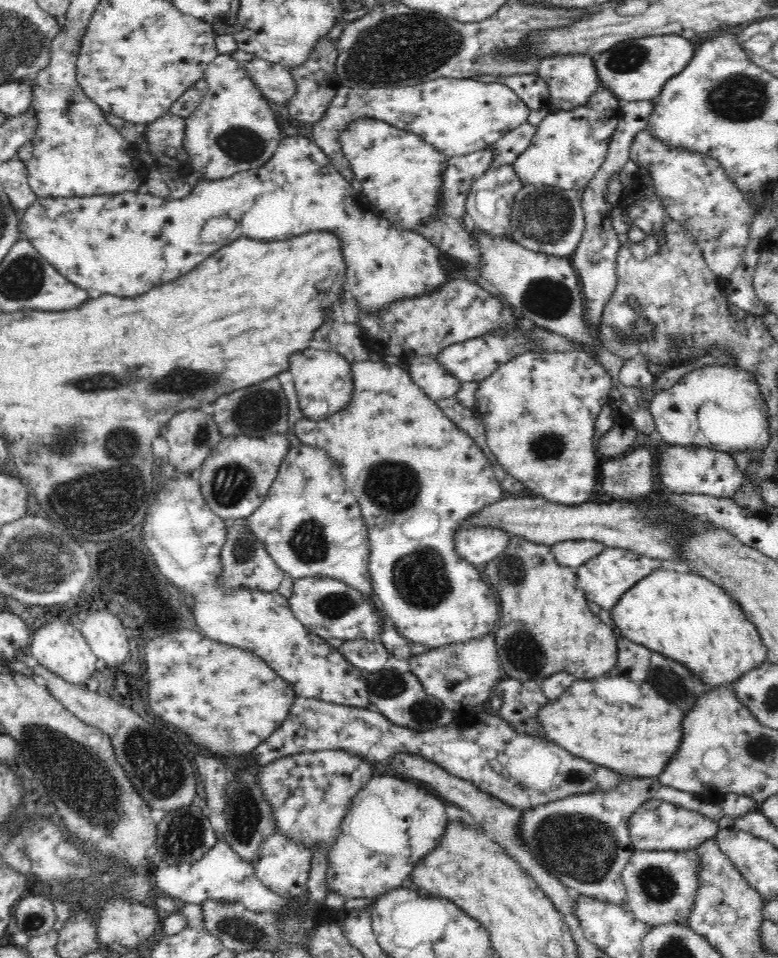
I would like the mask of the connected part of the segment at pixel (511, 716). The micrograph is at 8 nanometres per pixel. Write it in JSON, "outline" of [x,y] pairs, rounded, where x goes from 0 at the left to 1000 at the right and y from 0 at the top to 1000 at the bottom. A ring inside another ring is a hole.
{"outline":[[[648,706],[634,718],[632,727],[644,728],[644,740],[638,743],[661,757],[662,764],[699,771],[702,765],[690,753],[692,741],[704,733],[694,714],[686,710],[666,710]]]}

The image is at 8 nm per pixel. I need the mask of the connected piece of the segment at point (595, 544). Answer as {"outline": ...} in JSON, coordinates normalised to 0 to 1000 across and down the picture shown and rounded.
{"outline":[[[726,564],[707,569],[715,586],[738,595],[774,578],[779,572],[779,569],[766,564]]]}

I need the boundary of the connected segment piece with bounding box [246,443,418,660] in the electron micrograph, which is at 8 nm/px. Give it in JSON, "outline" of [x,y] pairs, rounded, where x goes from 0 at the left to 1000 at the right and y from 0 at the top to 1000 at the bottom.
{"outline":[[[391,462],[373,465],[357,497],[342,521],[316,542],[316,552],[342,571],[352,587],[379,604],[414,601],[434,604],[474,622],[491,644],[488,670],[501,684],[522,688],[537,677],[512,660],[504,646],[488,634],[477,613],[476,567],[458,518],[445,508],[437,489],[413,468]]]}

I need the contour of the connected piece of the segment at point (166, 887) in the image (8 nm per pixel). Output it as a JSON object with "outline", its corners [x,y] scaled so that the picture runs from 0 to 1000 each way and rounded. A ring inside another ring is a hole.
{"outline":[[[280,879],[276,881],[257,898],[247,902],[231,901],[228,903],[216,903],[211,906],[201,906],[194,910],[198,927],[202,933],[212,936],[219,936],[226,939],[231,945],[242,944],[260,944],[263,939],[275,938],[281,941],[296,941],[311,943],[319,950],[324,952],[355,952],[371,949],[374,947],[374,939],[364,935],[357,935],[346,927],[342,927],[328,913],[328,906],[324,901],[314,898],[301,889],[293,880]]]}

